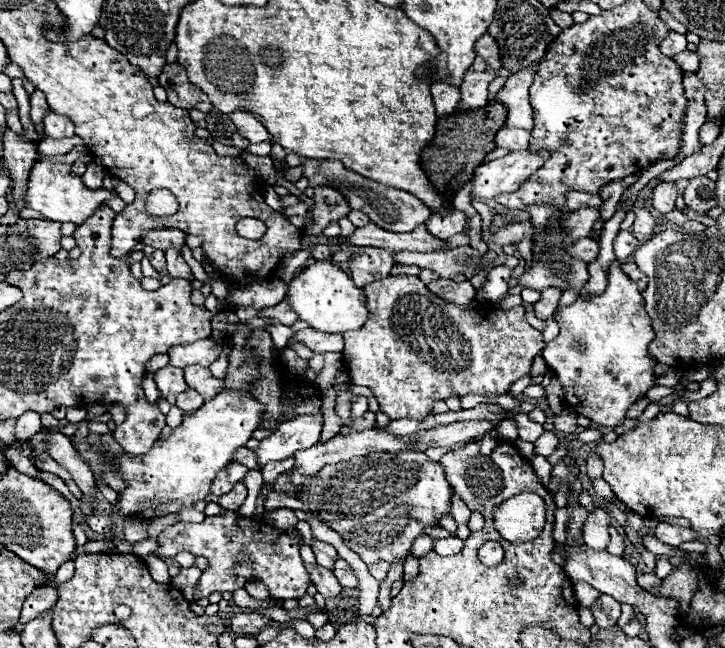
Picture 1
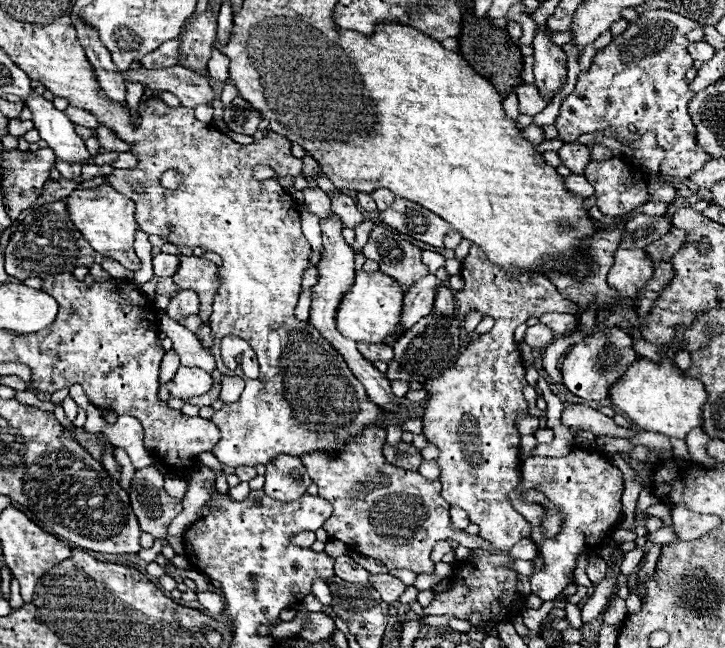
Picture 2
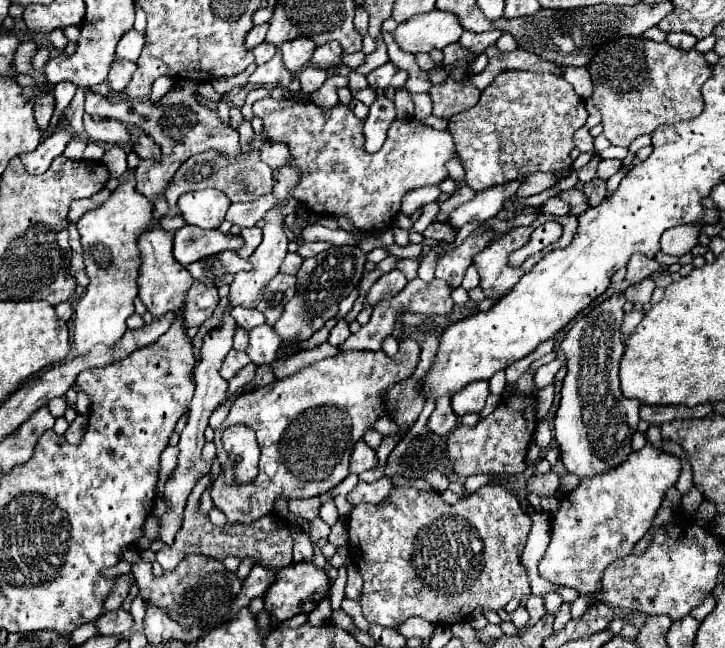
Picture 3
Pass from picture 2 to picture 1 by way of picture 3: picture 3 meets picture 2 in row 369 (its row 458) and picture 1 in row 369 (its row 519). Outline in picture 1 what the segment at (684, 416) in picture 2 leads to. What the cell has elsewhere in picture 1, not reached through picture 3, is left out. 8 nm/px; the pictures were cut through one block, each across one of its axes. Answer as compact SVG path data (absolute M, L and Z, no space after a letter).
M616 260L608 270L608 288L604 294L590 300L578 298L574 304L558 310L554 320L560 324L560 334L546 344L542 356L564 384L566 404L572 406L576 414L582 414L600 426L620 426L626 420L628 408L646 396L656 378L656 362L648 354L648 344L654 340L654 328L650 326L650 316L646 314L638 286L620 270L620 262Z

